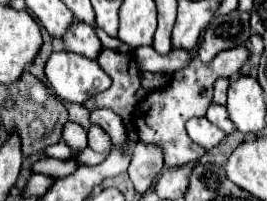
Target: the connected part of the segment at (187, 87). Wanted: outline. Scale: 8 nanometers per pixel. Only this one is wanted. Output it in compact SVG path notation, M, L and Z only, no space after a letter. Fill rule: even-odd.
M240 45L240 47L218 53L218 57L214 57L214 61L210 65L202 65L198 59L194 59L186 69L176 71L170 85L146 95L146 99L142 101L140 113L138 113L138 109L134 111L134 125L140 133L140 141L162 145L162 149L166 151L164 161L168 167L182 167L182 165L198 161L206 151L200 145L196 145L194 141L190 141L190 137L184 129L184 123L192 117L206 115L206 109L212 103L214 81L218 77L238 75L242 65L248 61L248 57L250 57L250 51L244 45Z

